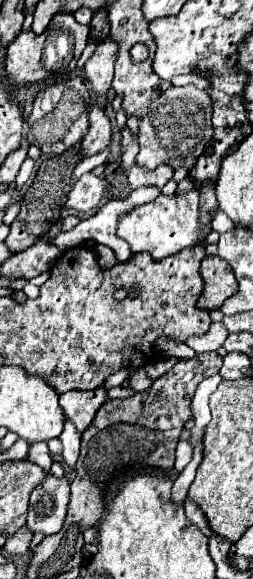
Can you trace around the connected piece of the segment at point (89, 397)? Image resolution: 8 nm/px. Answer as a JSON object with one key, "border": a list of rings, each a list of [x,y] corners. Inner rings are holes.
{"border":[[[101,385],[93,391],[67,391],[59,397],[59,405],[73,421],[79,433],[83,433],[93,421],[97,409],[107,401],[107,389]]]}

